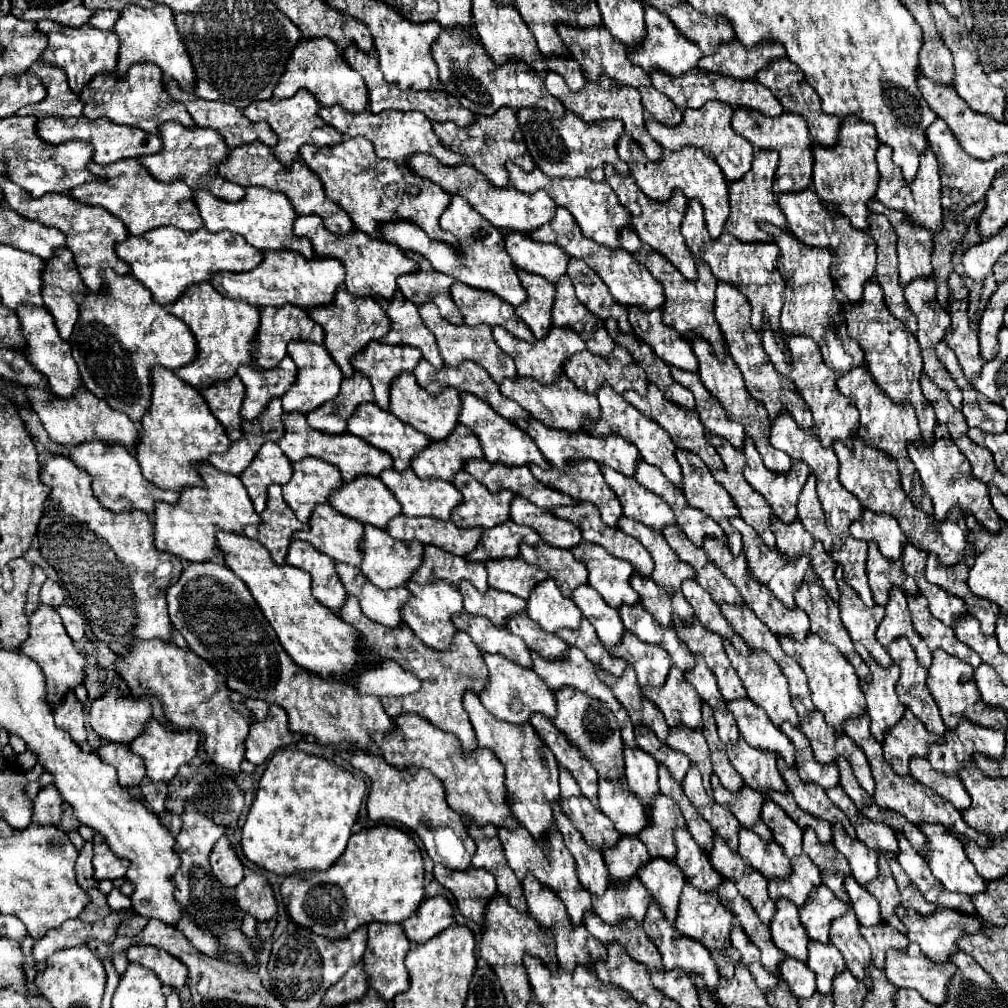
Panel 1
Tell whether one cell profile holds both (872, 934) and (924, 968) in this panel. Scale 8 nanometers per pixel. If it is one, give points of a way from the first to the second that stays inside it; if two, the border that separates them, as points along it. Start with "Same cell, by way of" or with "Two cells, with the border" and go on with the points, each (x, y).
Two cells, with the border (884, 970), (888, 950), (897, 950), (898, 952), (905, 953), (910, 942)

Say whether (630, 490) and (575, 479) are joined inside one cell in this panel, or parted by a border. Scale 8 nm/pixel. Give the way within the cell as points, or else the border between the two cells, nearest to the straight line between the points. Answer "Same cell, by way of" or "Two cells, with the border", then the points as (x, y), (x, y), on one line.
Two cells, with the border (602, 466), (605, 481), (613, 488), (623, 506), (623, 516)

